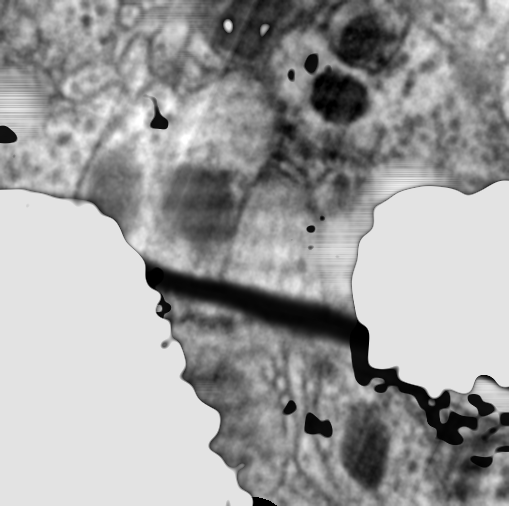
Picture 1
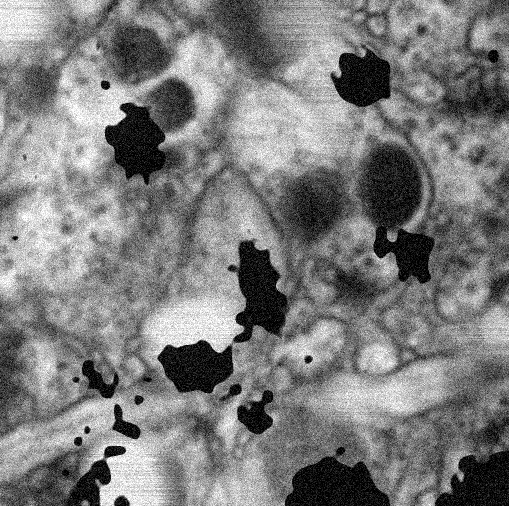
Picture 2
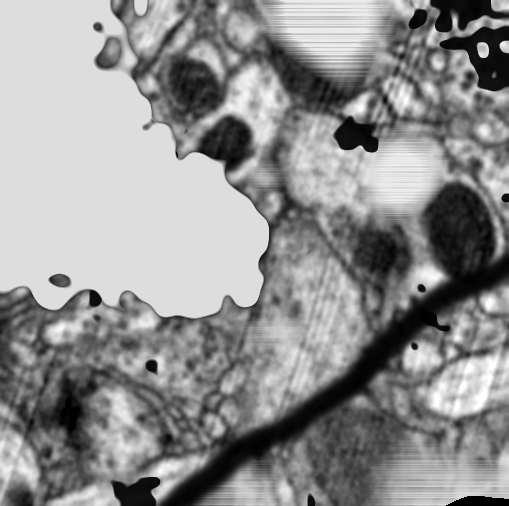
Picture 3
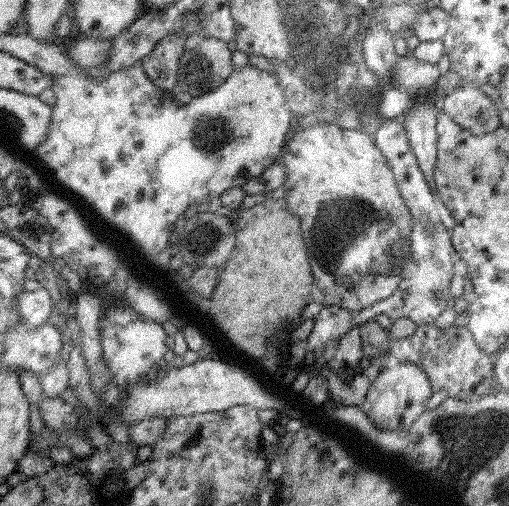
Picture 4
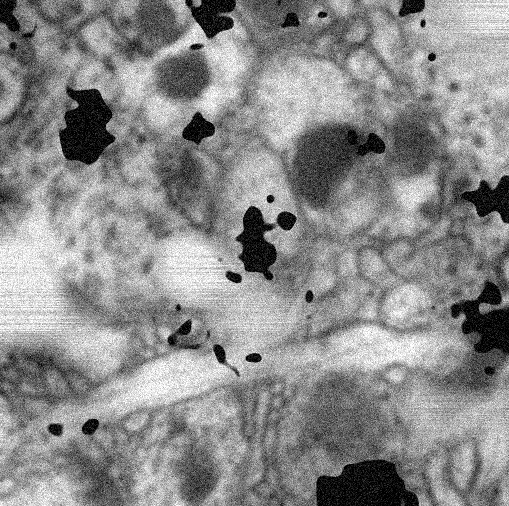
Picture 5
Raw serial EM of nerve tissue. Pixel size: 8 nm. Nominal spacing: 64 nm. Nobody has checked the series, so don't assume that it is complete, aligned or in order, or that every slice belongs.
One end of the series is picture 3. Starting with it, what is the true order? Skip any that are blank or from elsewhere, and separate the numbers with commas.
3, 2, 1, 5, 4

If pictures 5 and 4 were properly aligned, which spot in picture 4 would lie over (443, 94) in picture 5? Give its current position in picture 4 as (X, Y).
(463, 185)

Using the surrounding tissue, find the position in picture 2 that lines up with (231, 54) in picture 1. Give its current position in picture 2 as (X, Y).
(276, 66)

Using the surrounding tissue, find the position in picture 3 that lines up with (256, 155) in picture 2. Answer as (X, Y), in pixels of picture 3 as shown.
(319, 191)

